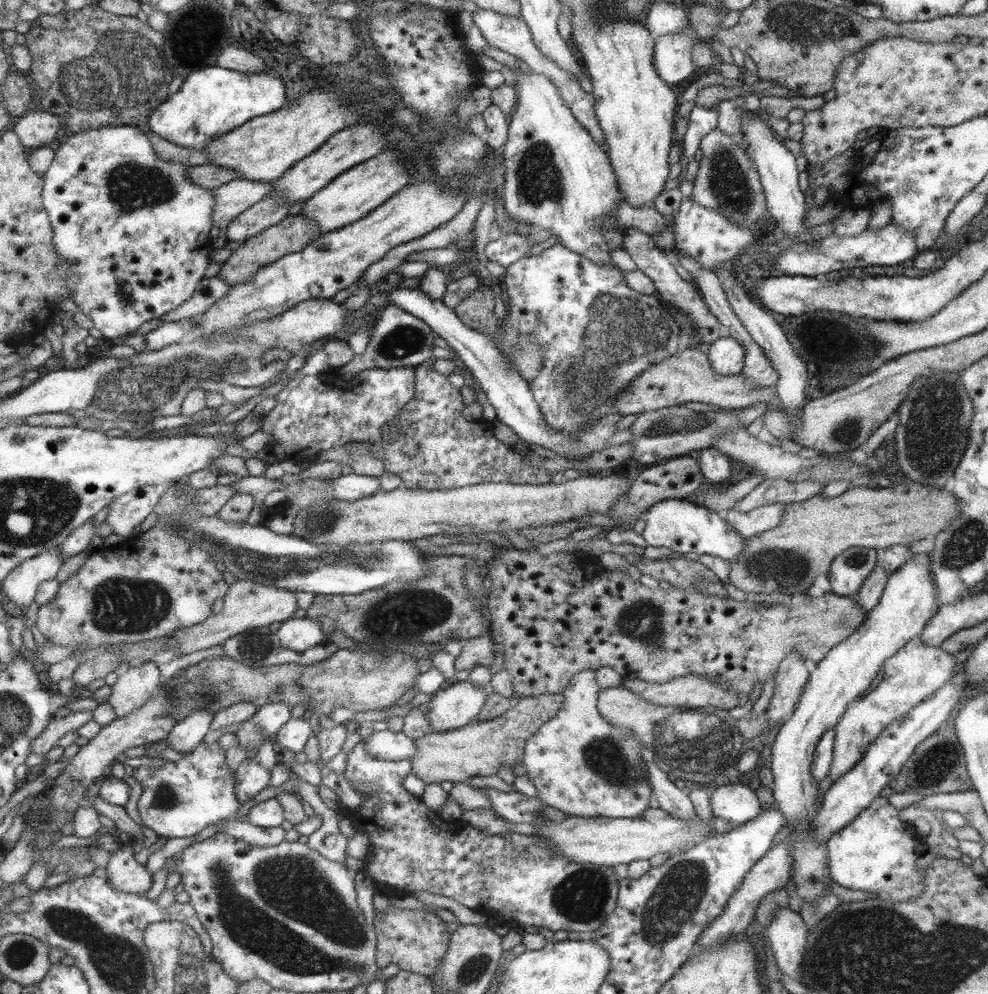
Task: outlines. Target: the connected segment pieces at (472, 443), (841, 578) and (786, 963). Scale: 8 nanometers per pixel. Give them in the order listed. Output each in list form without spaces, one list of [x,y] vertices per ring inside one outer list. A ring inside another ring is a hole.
[[[431,355],[415,368],[414,397],[396,415],[396,422],[385,426],[381,442],[370,444],[384,471],[397,476],[407,489],[444,490],[487,482],[550,484],[550,475],[542,467],[531,466],[529,460],[503,442],[499,458],[497,444],[489,442],[483,426],[463,419],[461,394],[443,374],[433,369],[434,360]]]
[[[858,546],[848,547],[832,558],[826,586],[831,593],[852,597],[867,580],[878,561],[879,551]]]
[[[785,908],[773,913],[771,923],[766,926],[766,940],[781,974],[799,978],[808,942],[808,929],[795,911]]]

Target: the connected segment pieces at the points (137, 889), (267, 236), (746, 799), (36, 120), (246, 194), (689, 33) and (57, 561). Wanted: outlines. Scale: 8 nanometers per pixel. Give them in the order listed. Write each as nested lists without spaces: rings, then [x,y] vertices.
[[[123,845],[115,851],[105,869],[116,890],[144,894],[151,887],[152,876],[145,870],[140,857],[134,855],[131,845]]]
[[[300,214],[287,215],[280,223],[277,223],[257,235],[245,239],[239,247],[231,251],[231,255],[221,262],[221,268],[217,272],[217,278],[223,278],[225,284],[233,286],[242,282],[247,282],[257,273],[261,266],[268,265],[277,259],[288,254],[299,252],[305,245],[316,240],[322,231],[315,222],[309,222],[309,218],[303,218]]]
[[[745,784],[720,785],[708,793],[713,815],[725,822],[741,825],[759,815],[759,802]]]
[[[29,111],[17,122],[12,130],[20,136],[21,143],[30,150],[37,147],[47,147],[61,130],[64,118],[41,111]]]
[[[233,179],[213,189],[216,195],[216,206],[213,212],[213,226],[225,228],[229,222],[249,206],[259,202],[273,192],[270,182],[259,180]]]
[[[687,22],[687,30],[655,38],[654,65],[665,83],[677,84],[692,76],[696,68],[691,54],[695,37],[699,39],[693,24]]]
[[[60,547],[37,554],[36,557],[21,563],[19,567],[13,568],[1,585],[2,593],[18,606],[20,611],[25,611],[26,607],[36,600],[39,586],[45,580],[57,578],[64,561]]]

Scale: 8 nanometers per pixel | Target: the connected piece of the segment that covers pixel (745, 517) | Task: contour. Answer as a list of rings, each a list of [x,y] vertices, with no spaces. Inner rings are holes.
[[[769,504],[745,513],[731,508],[727,509],[727,514],[723,520],[733,532],[737,532],[737,534],[748,539],[754,534],[773,529],[775,525],[779,524],[781,515],[783,515],[783,507],[785,504]]]

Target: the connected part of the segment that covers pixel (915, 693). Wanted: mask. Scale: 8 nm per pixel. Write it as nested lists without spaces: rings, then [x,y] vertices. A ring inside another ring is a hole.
[[[913,637],[891,658],[885,660],[882,680],[867,695],[853,700],[833,727],[835,740],[832,746],[832,764],[828,772],[829,780],[833,783],[849,772],[891,720],[909,712],[915,704],[919,704],[949,681],[955,662],[955,658],[943,652],[940,646],[927,646],[918,637]]]

